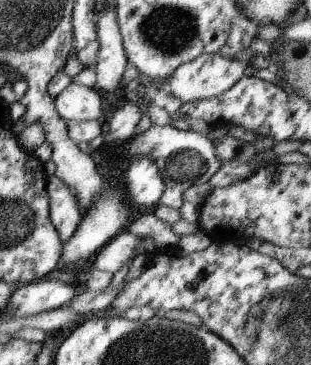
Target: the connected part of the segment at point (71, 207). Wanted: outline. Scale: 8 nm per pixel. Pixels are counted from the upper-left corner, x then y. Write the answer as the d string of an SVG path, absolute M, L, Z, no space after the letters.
M58 177L46 179L46 195L50 199L50 221L60 241L68 243L68 239L74 235L82 221L82 211L76 201L76 195Z

